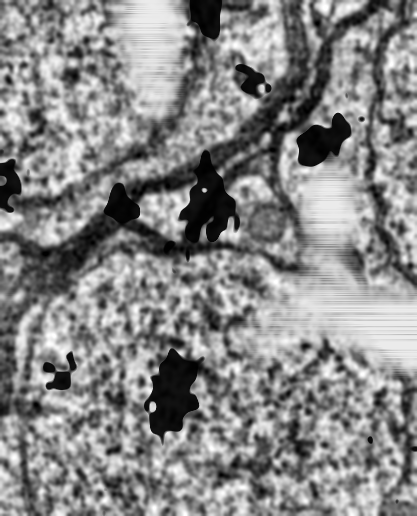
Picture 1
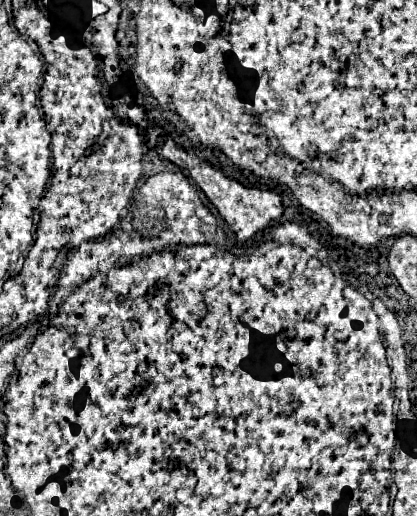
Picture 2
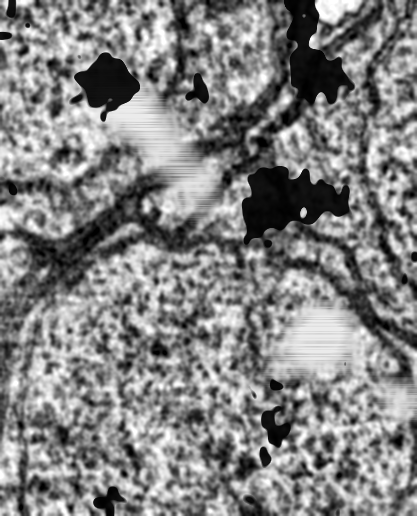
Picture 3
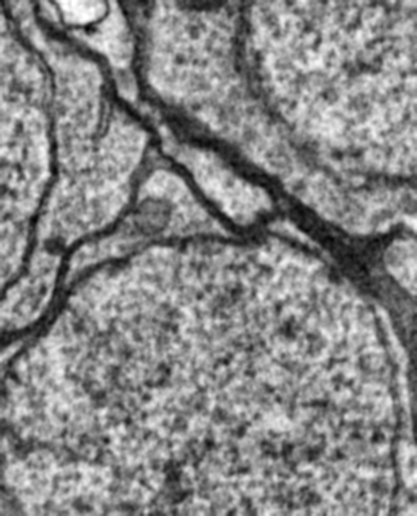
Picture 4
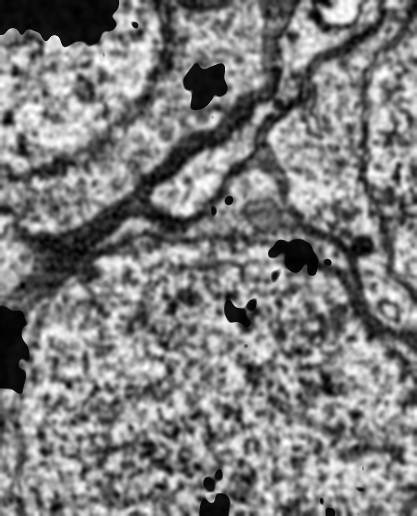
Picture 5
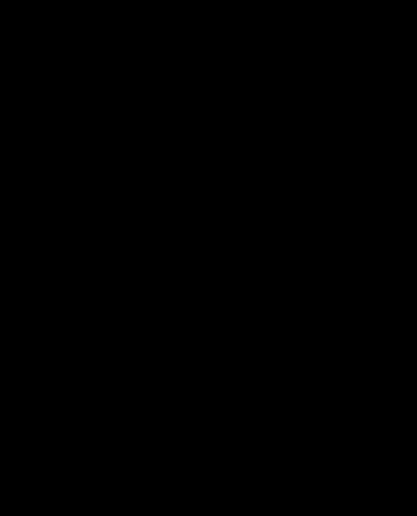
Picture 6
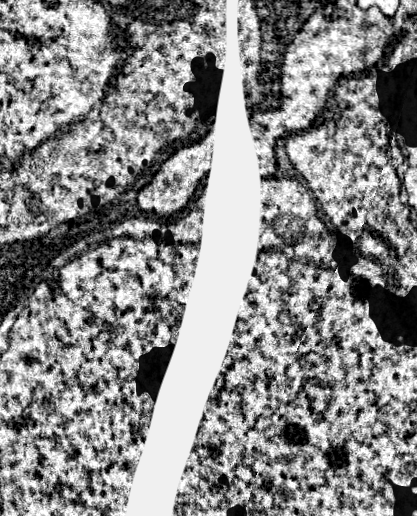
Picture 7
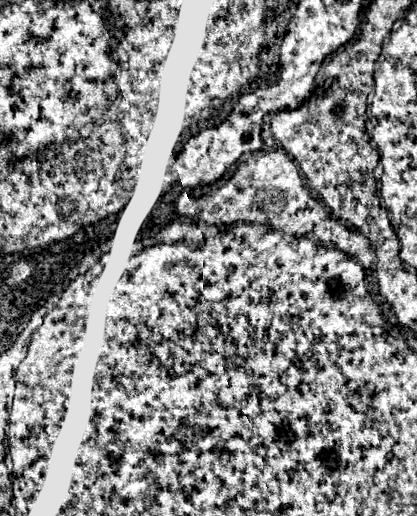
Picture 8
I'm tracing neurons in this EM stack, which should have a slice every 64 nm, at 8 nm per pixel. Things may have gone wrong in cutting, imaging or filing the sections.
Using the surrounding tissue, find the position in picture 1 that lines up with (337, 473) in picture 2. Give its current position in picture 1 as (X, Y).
(79, 473)

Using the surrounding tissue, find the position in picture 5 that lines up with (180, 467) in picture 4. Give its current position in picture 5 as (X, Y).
(236, 467)

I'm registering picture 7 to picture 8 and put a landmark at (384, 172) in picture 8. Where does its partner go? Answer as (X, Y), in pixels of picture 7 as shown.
(410, 175)

